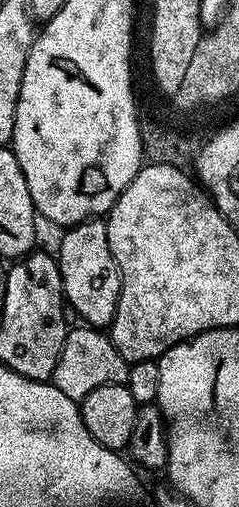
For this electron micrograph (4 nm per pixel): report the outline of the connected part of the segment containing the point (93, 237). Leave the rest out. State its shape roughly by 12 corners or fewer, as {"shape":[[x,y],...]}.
{"shape":[[102,221],[65,232],[60,287],[79,320],[114,321],[122,277]]}

